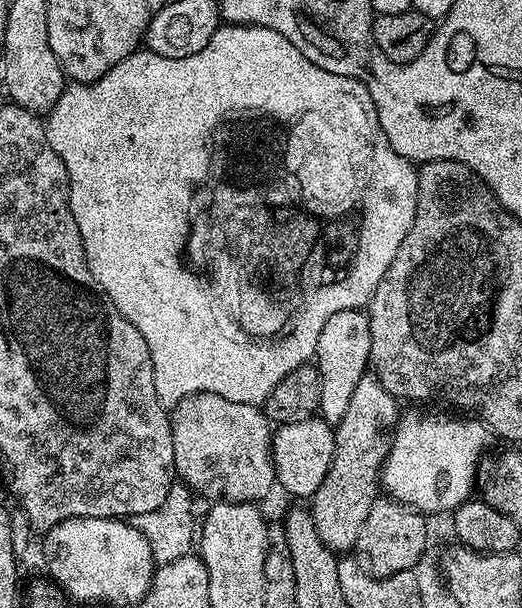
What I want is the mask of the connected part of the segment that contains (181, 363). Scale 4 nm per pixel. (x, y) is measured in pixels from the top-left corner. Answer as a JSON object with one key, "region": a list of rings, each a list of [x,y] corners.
{"region":[[[220,24],[219,29],[209,39],[209,43],[201,51],[184,57],[162,57],[150,51],[136,51],[121,59],[117,67],[113,67],[96,81],[86,83],[71,83],[64,88],[63,94],[57,99],[57,103],[49,110],[45,117],[47,141],[57,151],[57,155],[65,163],[65,171],[69,175],[71,184],[71,210],[73,219],[77,219],[77,231],[81,231],[81,243],[85,251],[85,259],[93,279],[97,279],[99,286],[109,295],[109,299],[141,331],[141,335],[149,343],[149,355],[153,359],[153,371],[155,372],[155,386],[160,401],[164,403],[178,403],[183,397],[194,393],[212,393],[221,395],[225,399],[233,399],[233,403],[246,403],[247,405],[262,406],[267,396],[273,392],[275,385],[289,375],[298,365],[310,362],[315,356],[317,339],[321,339],[321,327],[329,320],[329,315],[337,315],[337,311],[346,309],[363,309],[370,302],[373,291],[381,283],[385,271],[389,271],[389,263],[393,263],[393,255],[397,255],[397,247],[409,235],[409,227],[415,222],[417,211],[417,191],[419,190],[419,175],[416,166],[407,161],[393,149],[389,139],[385,139],[385,131],[381,131],[381,123],[377,119],[377,107],[369,95],[369,91],[362,83],[345,75],[333,75],[333,71],[325,71],[325,67],[317,67],[285,35],[273,31],[269,27],[260,25],[232,25]]]}

